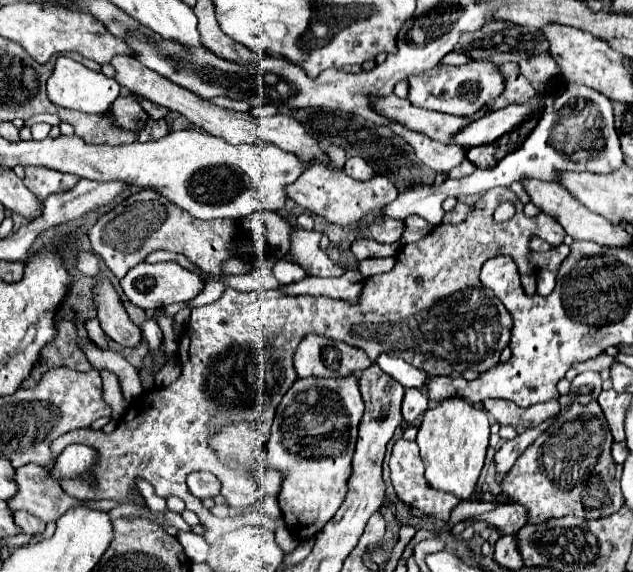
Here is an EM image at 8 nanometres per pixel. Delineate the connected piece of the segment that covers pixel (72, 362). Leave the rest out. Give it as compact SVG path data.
M58 319L56 321L56 337L44 345L44 351L40 353L36 367L32 367L30 377L22 381L22 387L34 387L40 377L52 369L52 367L68 367L76 371L90 371L92 365L88 363L84 351L80 351L74 343L76 339L76 327L72 321Z

